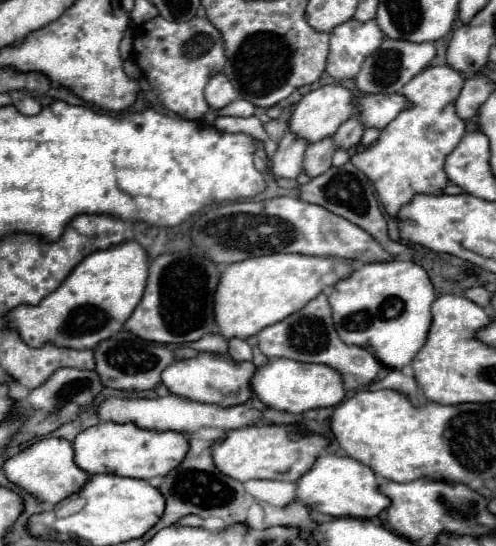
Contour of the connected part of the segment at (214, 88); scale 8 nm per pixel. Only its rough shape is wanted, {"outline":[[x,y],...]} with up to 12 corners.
{"outline":[[223,73],[211,77],[205,101],[219,111],[235,99],[233,85]]}

